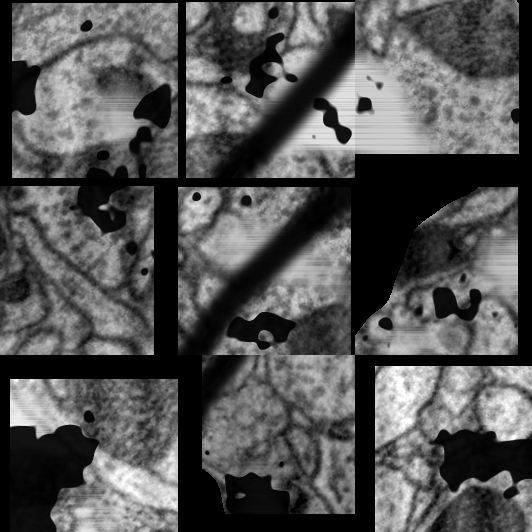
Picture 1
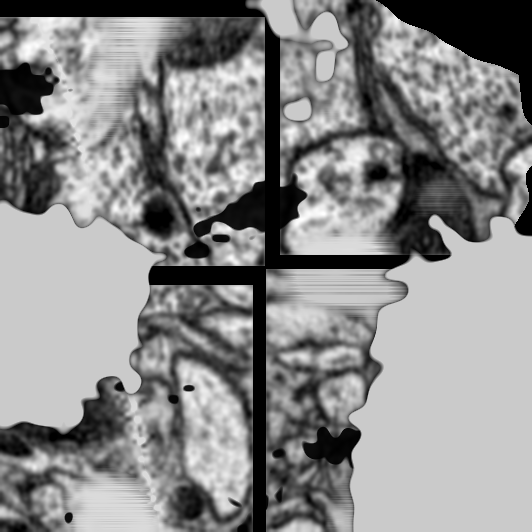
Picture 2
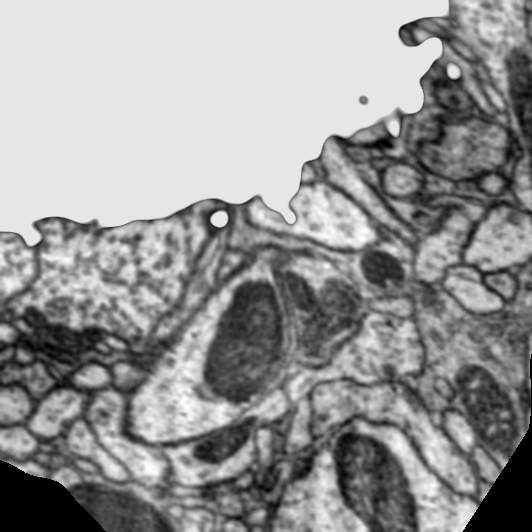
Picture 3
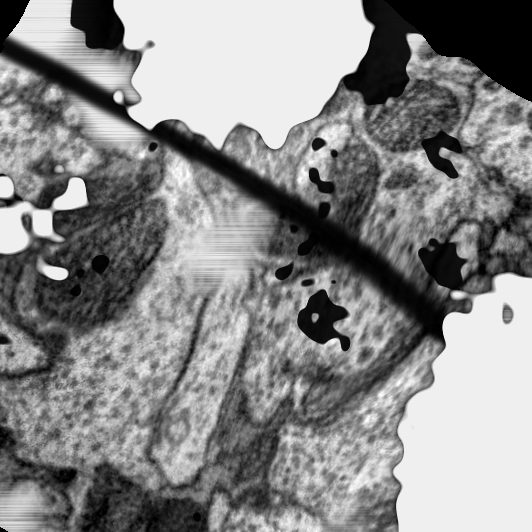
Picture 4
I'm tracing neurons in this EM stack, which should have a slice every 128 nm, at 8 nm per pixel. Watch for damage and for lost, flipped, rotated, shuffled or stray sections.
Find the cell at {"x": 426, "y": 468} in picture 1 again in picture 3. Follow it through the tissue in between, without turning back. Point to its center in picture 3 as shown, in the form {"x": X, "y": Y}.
{"x": 493, "y": 184}

